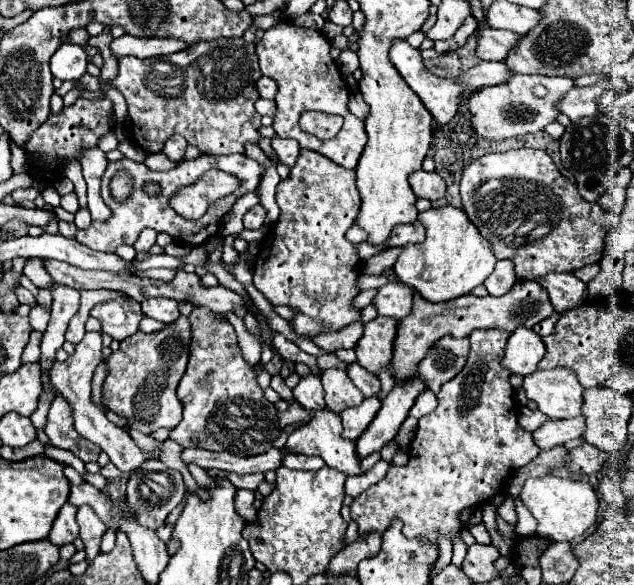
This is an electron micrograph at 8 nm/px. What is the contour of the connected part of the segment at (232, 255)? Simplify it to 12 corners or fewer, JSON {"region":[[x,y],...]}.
{"region":[[237,235],[224,237],[221,260],[231,264],[239,260],[239,252],[233,248]]}

